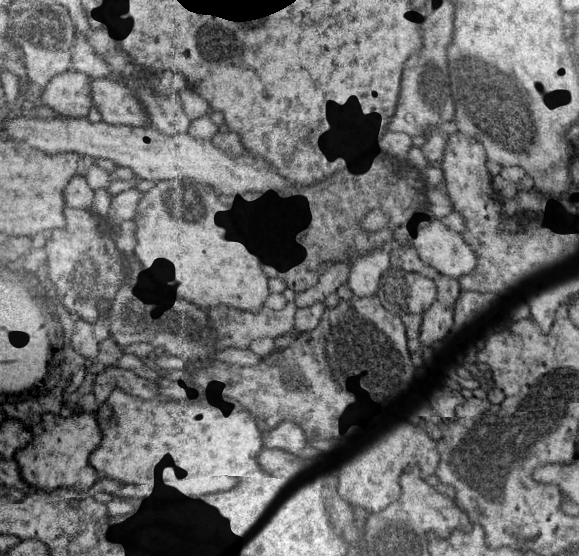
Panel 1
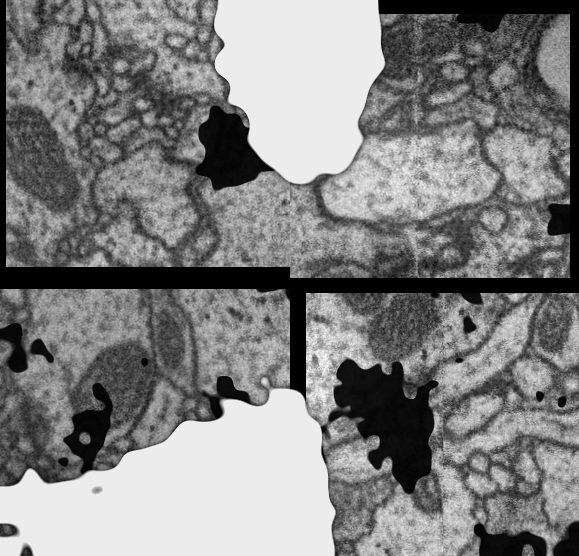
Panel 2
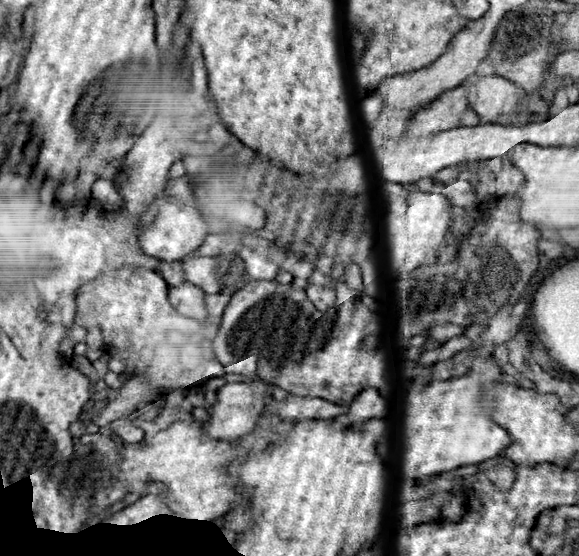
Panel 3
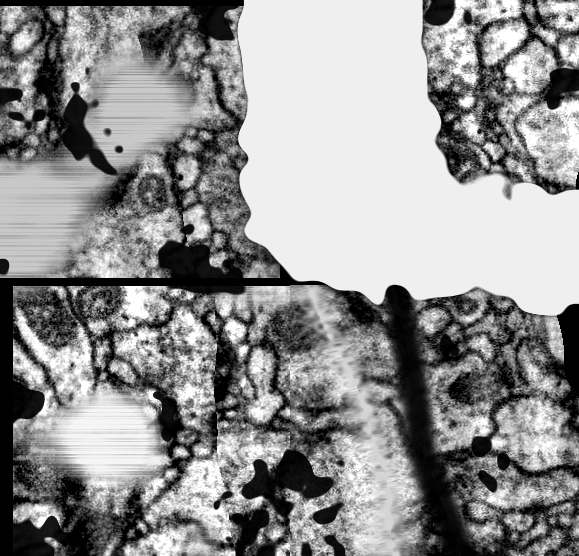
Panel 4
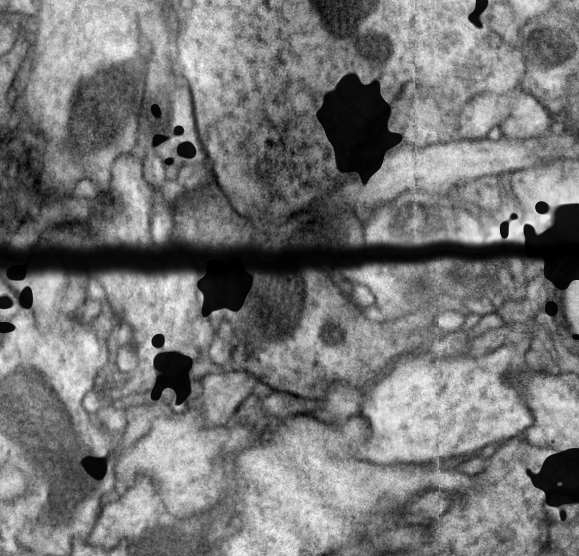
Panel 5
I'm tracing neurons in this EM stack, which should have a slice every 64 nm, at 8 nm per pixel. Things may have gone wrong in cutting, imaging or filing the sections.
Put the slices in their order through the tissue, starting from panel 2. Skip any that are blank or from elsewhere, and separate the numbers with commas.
2, 3, 1, 5, 4

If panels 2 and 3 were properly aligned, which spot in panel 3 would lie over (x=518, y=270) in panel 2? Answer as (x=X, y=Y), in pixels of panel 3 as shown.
(x=532, y=527)

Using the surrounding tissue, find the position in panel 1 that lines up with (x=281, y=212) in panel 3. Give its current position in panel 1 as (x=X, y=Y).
(x=341, y=217)

